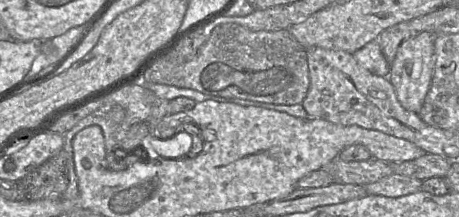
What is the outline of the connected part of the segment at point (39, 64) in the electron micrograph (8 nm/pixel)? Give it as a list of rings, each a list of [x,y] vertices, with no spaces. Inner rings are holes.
[[[88,25],[74,27],[60,36],[41,42],[40,53],[23,81],[35,79],[55,68],[82,38],[87,27]]]

